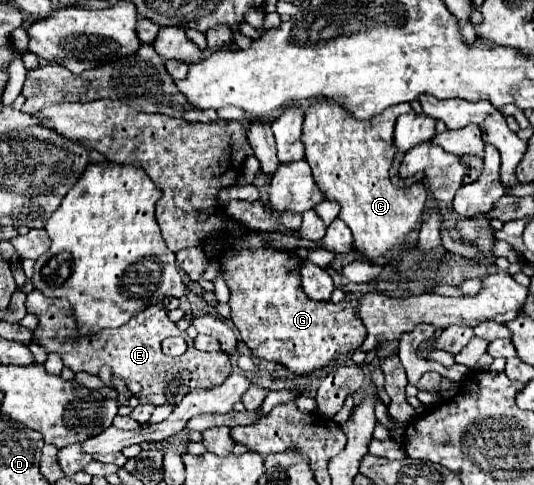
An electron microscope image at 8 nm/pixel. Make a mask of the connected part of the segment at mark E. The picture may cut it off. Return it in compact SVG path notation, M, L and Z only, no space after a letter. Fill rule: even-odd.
M32 290L26 298L26 310L38 316L38 326L34 328L34 342L44 346L48 352L58 352L64 360L64 366L72 368L74 372L88 372L98 374L100 366L108 364L114 370L114 376L122 378L124 382L138 382L142 392L138 396L140 404L180 404L182 398L196 390L196 388L216 388L220 386L230 374L230 358L224 352L200 352L194 348L192 338L186 332L178 329L176 324L168 318L168 310L162 302L148 306L146 310L138 312L120 328L100 330L94 334L78 336L70 334L70 326L78 326L72 314L70 302L66 298L48 298L40 294L40 290ZM166 336L182 336L188 350L180 358L166 356L160 348Z

